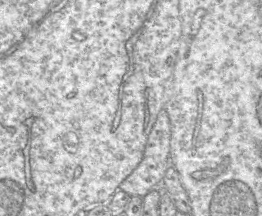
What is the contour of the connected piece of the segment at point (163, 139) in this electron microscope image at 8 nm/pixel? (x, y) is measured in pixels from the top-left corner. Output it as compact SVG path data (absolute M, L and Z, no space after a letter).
M163 109L148 136L141 162L119 185L120 190L143 198L153 189L160 189L170 166L170 140L170 119Z

